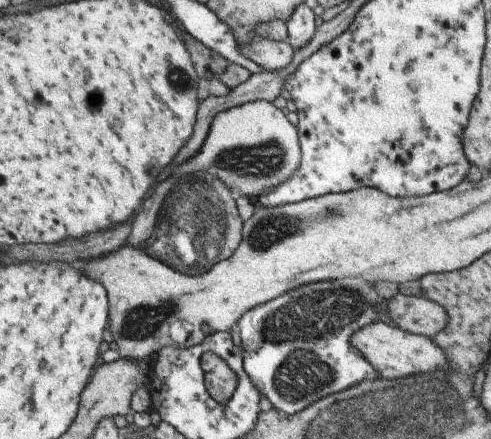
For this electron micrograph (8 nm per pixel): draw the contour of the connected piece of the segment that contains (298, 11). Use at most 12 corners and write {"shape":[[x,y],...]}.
{"shape":[[302,2],[287,24],[286,42],[299,49],[317,28],[315,14]]}

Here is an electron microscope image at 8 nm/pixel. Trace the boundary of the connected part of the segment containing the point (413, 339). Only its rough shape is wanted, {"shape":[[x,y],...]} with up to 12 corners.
{"shape":[[381,321],[351,343],[382,379],[448,373],[431,337]]}

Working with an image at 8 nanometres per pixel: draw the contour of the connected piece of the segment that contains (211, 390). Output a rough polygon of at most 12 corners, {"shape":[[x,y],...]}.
{"shape":[[202,354],[204,386],[226,404],[237,376],[217,354]]}

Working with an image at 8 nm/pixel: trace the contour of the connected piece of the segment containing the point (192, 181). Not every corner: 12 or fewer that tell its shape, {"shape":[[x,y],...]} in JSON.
{"shape":[[207,172],[180,178],[143,250],[187,275],[231,258],[242,218]]}

